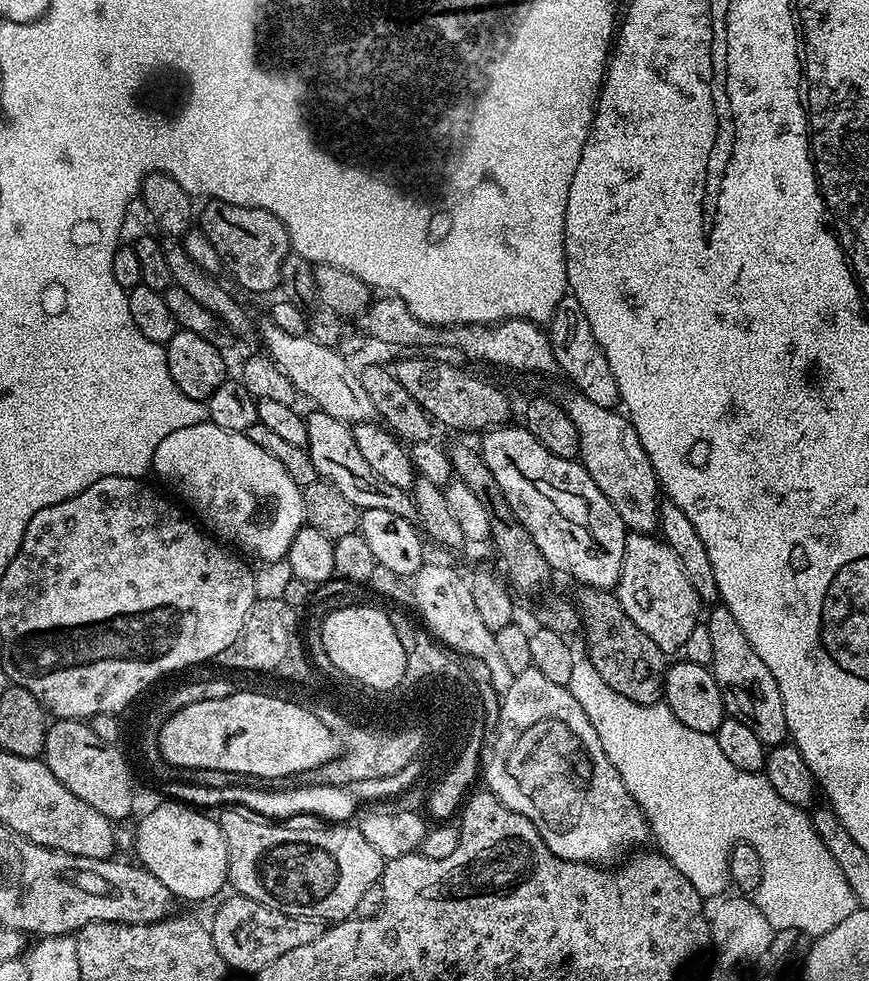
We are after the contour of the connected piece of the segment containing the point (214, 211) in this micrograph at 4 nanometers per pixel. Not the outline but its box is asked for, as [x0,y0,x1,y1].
[198,199,290,292]

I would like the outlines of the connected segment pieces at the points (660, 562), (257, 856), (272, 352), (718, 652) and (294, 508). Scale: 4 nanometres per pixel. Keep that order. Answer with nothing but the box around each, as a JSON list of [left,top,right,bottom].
[[614,532,702,654],[218,806,384,922],[260,322,376,426],[706,606,789,749],[151,422,305,562]]

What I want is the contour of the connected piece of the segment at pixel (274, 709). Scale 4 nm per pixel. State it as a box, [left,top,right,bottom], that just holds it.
[158,690,338,780]

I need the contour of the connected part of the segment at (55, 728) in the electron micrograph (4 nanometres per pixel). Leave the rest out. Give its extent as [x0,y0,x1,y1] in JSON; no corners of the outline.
[42,720,136,822]

